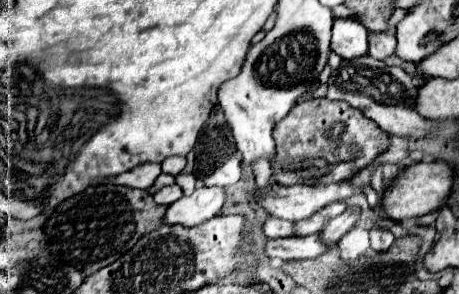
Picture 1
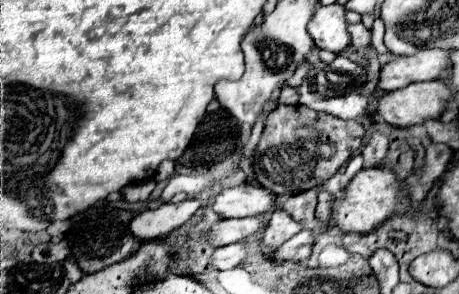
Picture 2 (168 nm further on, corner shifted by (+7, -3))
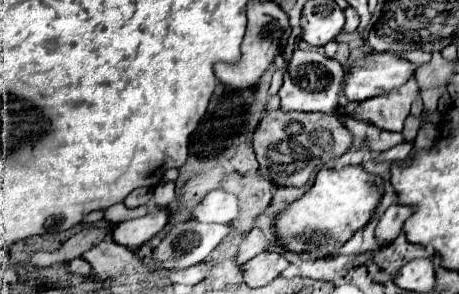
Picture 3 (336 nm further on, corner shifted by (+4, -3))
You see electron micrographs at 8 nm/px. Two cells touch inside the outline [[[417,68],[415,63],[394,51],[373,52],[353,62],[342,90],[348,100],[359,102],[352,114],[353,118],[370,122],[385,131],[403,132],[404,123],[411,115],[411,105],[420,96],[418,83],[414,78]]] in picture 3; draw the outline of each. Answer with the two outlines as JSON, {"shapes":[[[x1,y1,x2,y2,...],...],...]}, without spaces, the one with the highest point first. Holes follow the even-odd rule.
{"shapes":[[[373,52,353,62,342,94,352,102,363,102,399,89,414,78,417,68,415,63,403,58,400,53]],[[411,78,399,89,359,102,352,116,385,131,403,132,404,123,411,115,411,105,419,96,417,80]]]}

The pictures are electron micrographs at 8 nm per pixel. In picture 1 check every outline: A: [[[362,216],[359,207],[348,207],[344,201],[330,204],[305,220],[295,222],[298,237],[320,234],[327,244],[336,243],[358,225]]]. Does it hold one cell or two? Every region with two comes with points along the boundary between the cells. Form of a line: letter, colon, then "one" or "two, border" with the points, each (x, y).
A: two, border (348, 207), (333, 217), (320, 233)

